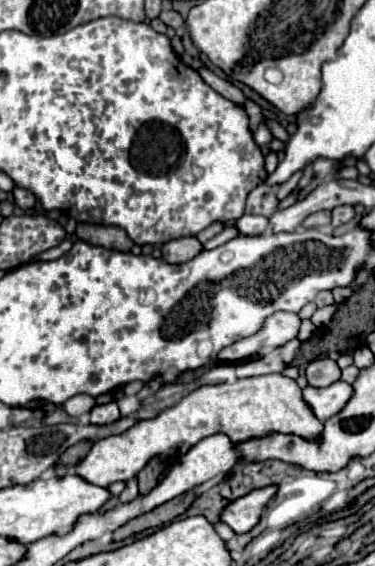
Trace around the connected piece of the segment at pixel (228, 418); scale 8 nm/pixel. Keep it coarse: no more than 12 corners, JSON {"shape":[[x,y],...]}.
{"shape":[[281,373],[199,387],[95,441],[75,473],[107,487],[225,433],[319,439]]}

